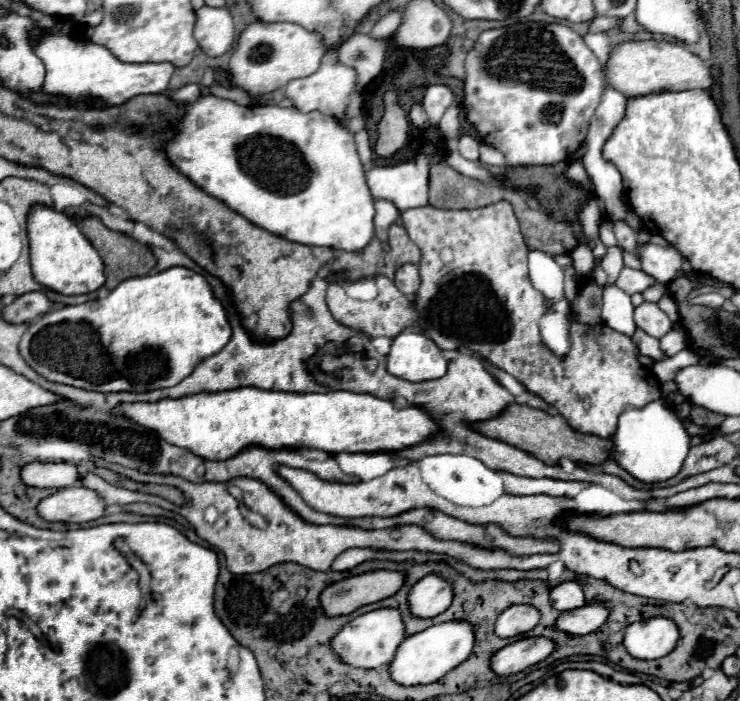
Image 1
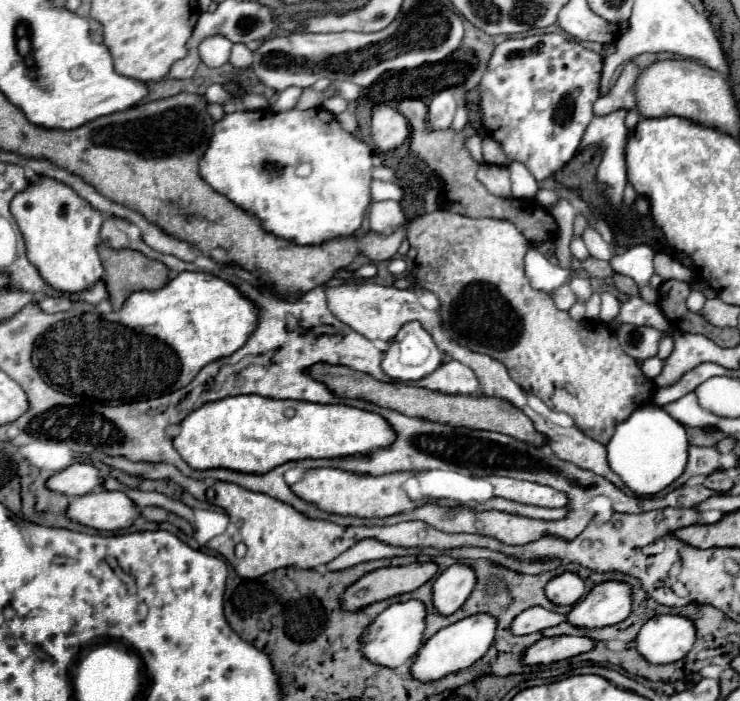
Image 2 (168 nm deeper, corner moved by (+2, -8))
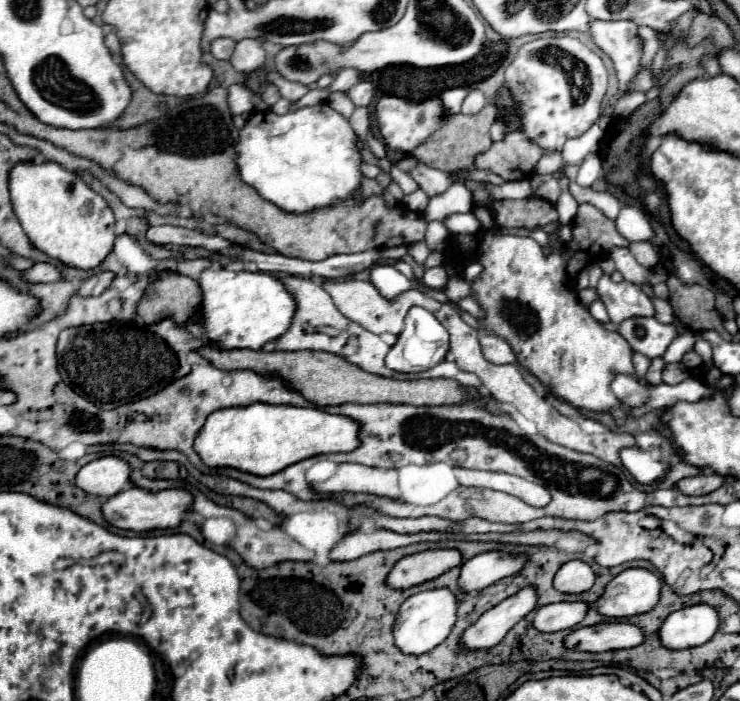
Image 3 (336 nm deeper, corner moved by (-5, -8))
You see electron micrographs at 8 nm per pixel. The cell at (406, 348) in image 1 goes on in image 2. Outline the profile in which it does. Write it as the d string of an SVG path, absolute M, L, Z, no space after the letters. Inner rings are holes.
M406 322L384 352L382 370L392 380L420 380L442 364L442 352L420 322Z

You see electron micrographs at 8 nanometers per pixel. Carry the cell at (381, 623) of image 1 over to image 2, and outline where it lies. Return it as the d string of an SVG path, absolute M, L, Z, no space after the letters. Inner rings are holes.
M406 600L396 602L388 606L372 624L370 630L362 636L362 652L370 662L378 662L380 666L400 668L410 658L416 656L416 652L422 648L422 636L426 630L426 606L420 600Z

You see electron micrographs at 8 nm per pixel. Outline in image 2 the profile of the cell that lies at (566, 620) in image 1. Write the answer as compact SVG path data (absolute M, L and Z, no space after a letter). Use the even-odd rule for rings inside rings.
M628 582L596 584L568 614L568 622L582 628L602 628L626 620L632 612L632 586Z

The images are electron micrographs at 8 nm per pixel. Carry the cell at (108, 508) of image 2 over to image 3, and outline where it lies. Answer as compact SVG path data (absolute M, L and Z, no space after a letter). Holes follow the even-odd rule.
M129 486L115 496L107 498L101 506L101 514L107 524L121 528L121 530L133 530L133 532L149 532L157 528L173 528L181 522L181 514L191 506L193 498L185 490L161 490L161 492L147 492L137 486Z

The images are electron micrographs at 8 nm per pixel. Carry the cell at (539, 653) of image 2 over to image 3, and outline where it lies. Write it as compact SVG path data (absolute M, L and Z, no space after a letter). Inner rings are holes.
M595 624L587 628L571 630L565 636L565 648L579 652L605 652L639 646L645 640L643 632L633 624Z

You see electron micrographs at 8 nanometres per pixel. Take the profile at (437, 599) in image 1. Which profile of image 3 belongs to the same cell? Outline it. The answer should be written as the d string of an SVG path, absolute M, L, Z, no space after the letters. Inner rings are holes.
M485 552L461 564L459 588L465 594L481 592L483 588L495 584L501 578L513 576L523 566L523 558L505 552Z

